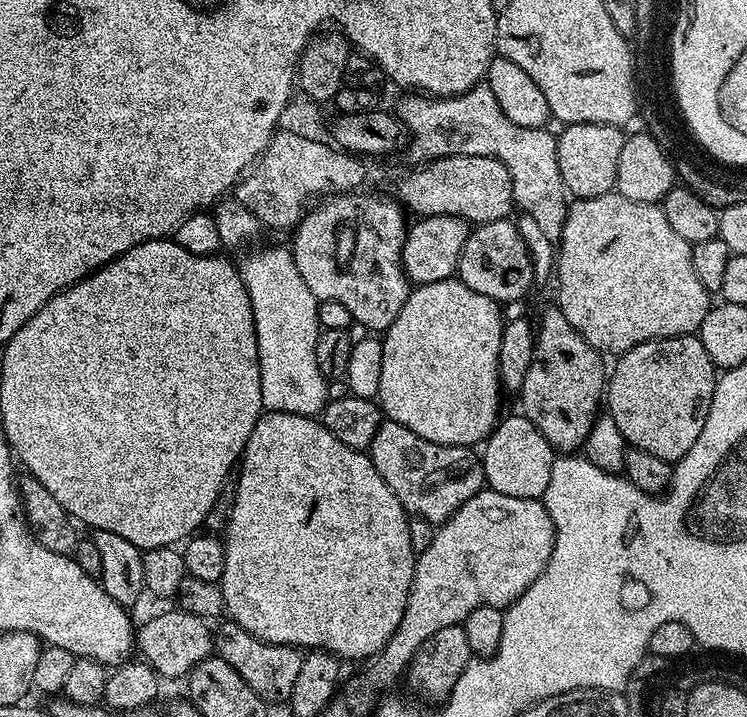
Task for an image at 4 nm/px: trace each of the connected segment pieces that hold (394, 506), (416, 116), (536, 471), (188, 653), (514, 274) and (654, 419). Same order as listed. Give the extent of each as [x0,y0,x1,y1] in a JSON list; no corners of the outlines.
[[219,412,418,662],[398,82,570,241],[482,414,554,500],[134,610,214,681],[458,219,534,302],[606,335,718,462]]

